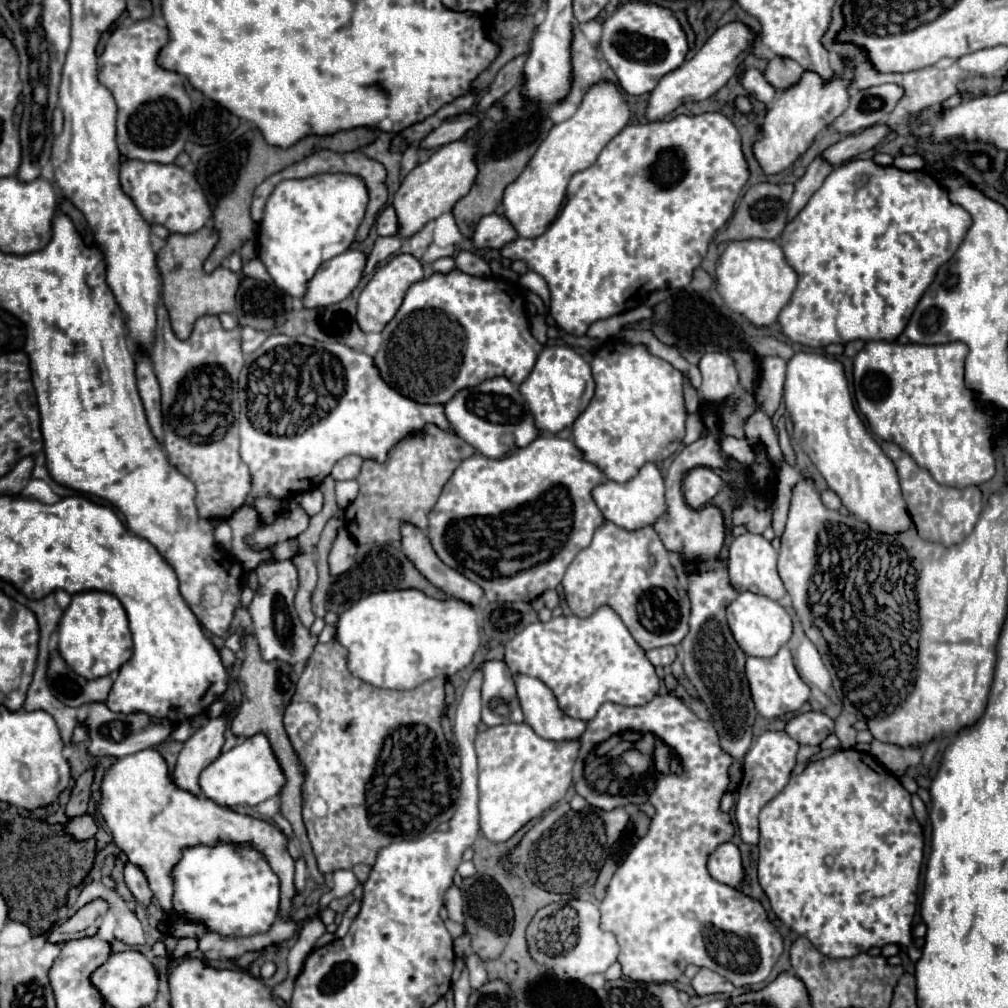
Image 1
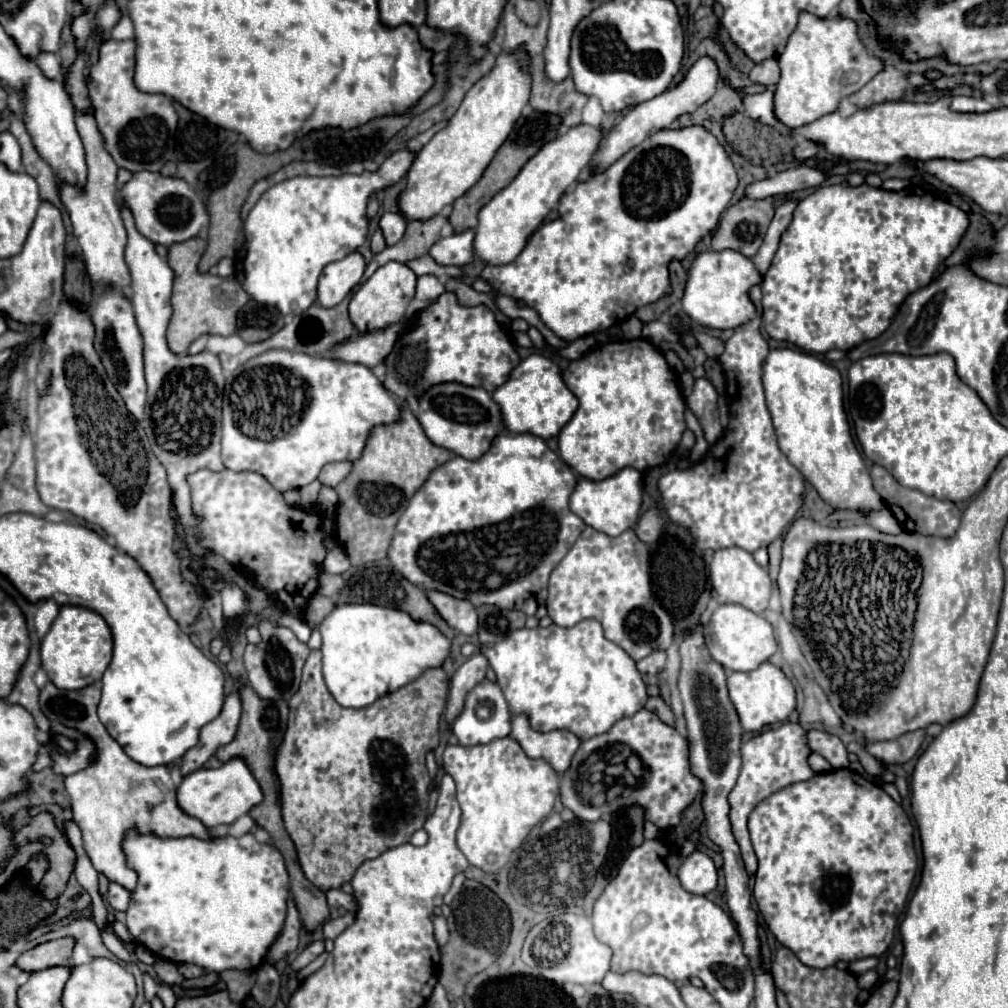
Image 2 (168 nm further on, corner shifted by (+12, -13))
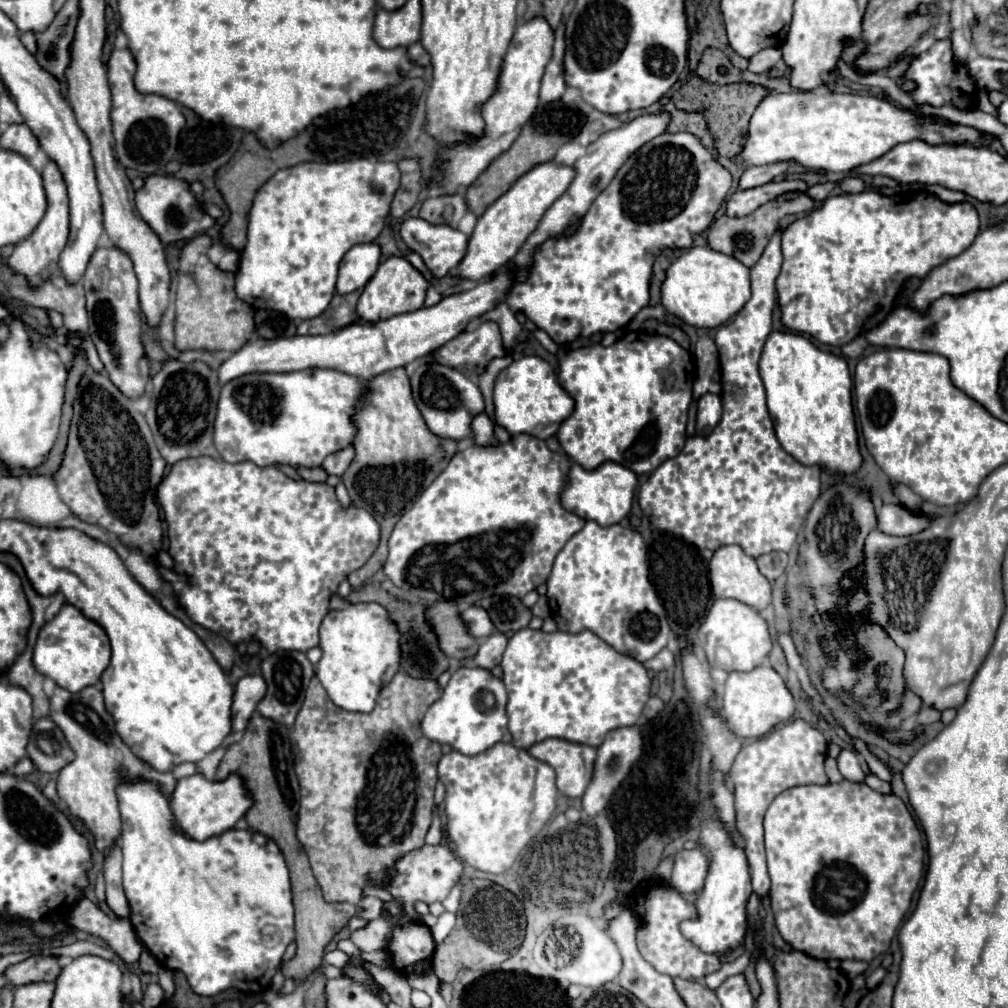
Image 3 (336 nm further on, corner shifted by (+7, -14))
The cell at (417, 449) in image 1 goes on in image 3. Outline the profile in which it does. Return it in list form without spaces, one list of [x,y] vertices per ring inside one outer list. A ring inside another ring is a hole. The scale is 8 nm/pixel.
[[[394,368],[370,378],[366,382],[366,392],[358,398],[354,408],[356,412],[352,420],[356,426],[356,436],[352,446],[356,450],[356,456],[344,472],[342,480],[348,488],[352,502],[372,512],[382,528],[378,550],[362,568],[348,576],[350,586],[356,590],[384,566],[384,560],[388,556],[386,544],[394,524],[404,514],[404,510],[414,504],[424,488],[428,488],[428,484],[432,484],[436,476],[448,466],[452,456],[458,452],[458,442],[450,438],[440,438],[428,430],[420,410],[412,400],[410,382],[404,368]],[[418,464],[426,468],[414,468]]]

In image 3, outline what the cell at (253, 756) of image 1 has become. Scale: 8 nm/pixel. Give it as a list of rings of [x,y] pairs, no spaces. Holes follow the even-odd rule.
[[[200,774],[180,778],[170,798],[176,826],[182,830],[182,834],[194,840],[206,840],[230,830],[244,816],[248,804],[252,804],[252,800],[248,800],[248,790],[244,788],[240,776],[228,776],[224,782],[210,782]]]

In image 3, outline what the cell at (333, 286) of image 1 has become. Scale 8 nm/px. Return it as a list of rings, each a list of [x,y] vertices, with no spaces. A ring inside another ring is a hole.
[[[376,242],[352,246],[340,264],[336,292],[348,294],[364,288],[368,280],[374,276],[378,264],[380,264],[380,246]]]

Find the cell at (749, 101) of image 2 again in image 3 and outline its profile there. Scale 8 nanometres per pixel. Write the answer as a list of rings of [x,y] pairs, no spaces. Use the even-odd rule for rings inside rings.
[[[812,90],[812,92],[788,92],[768,94],[756,112],[750,118],[748,136],[742,146],[742,152],[732,160],[736,166],[764,166],[776,162],[796,162],[808,170],[826,170],[826,172],[848,172],[848,168],[856,168],[856,164],[868,164],[868,160],[876,160],[892,148],[892,144],[900,144],[904,140],[922,138],[928,144],[972,144],[984,146],[992,140],[992,136],[980,134],[970,126],[946,126],[932,120],[920,120],[906,110],[898,110],[892,104],[876,98],[876,96],[856,96],[856,94],[836,94],[830,90]]]

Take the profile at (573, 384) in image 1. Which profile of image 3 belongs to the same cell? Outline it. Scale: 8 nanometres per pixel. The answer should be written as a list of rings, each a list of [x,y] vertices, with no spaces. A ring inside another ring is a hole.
[[[522,356],[504,368],[494,382],[494,420],[512,436],[528,434],[550,438],[572,412],[572,398],[556,384],[556,374],[550,364],[538,356]]]

